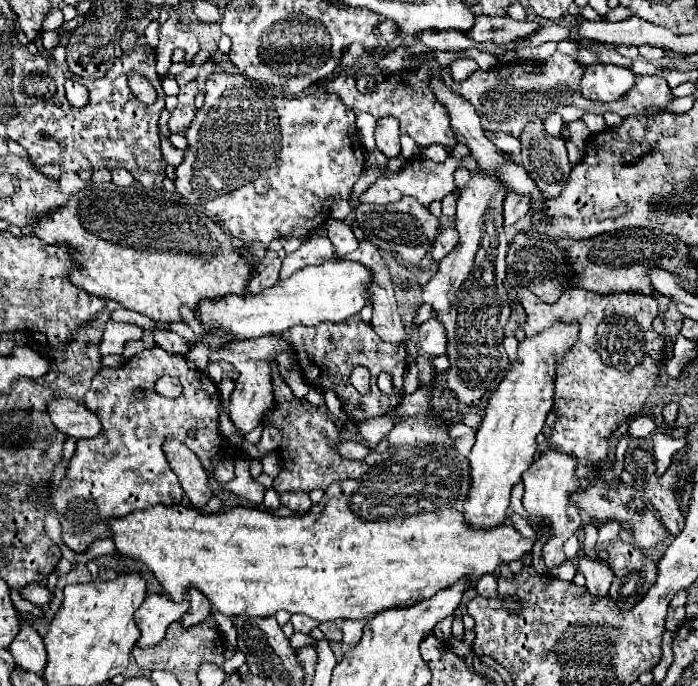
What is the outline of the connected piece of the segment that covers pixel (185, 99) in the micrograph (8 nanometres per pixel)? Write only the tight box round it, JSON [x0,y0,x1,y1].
[168,82,198,132]

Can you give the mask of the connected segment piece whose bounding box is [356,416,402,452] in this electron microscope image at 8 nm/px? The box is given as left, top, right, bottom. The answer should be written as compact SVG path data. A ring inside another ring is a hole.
M378 416L366 422L356 424L360 430L360 436L368 442L368 448L374 452L378 448L378 444L382 442L382 438L400 422L400 416Z

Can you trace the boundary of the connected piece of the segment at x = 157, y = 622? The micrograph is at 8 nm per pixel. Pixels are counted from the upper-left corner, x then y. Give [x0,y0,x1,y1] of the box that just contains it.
[136,594,188,648]

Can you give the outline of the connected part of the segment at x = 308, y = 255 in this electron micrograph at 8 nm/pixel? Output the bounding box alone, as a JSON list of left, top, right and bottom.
[280,228,334,278]

